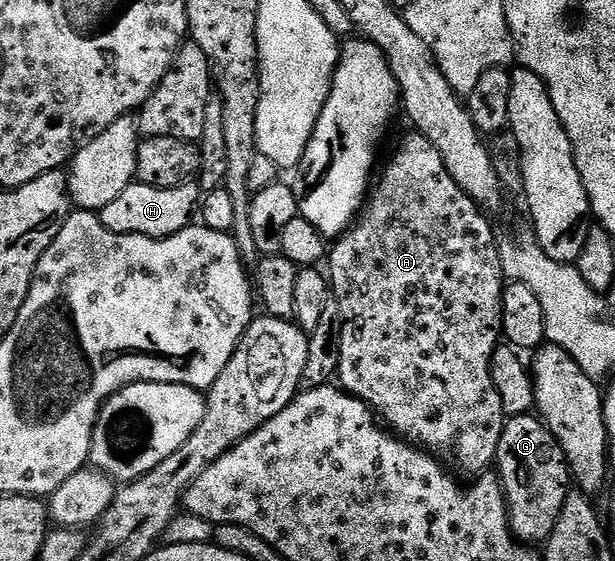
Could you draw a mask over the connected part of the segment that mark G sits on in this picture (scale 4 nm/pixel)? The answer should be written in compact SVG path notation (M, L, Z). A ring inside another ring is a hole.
M532 413L520 414L514 418L506 417L503 436L497 449L495 470L505 492L505 507L509 510L509 526L513 529L513 534L525 544L544 543L555 528L555 520L559 520L559 512L563 512L563 504L571 489L571 475L555 436L551 436L549 427L540 417Z

